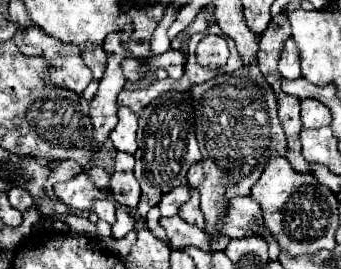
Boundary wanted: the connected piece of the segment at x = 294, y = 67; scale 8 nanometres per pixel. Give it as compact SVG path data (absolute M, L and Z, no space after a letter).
M289 38L285 42L281 60L279 60L279 72L285 80L297 80L301 78L301 64L299 64L299 50L295 48L295 42Z

